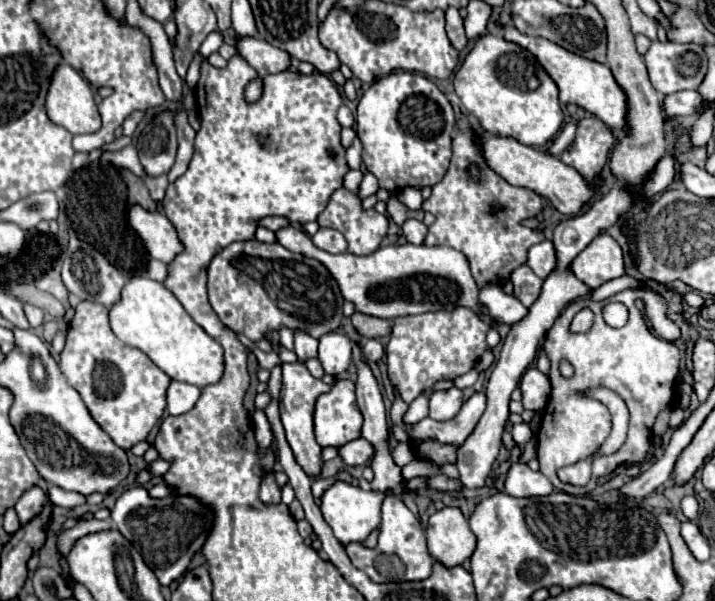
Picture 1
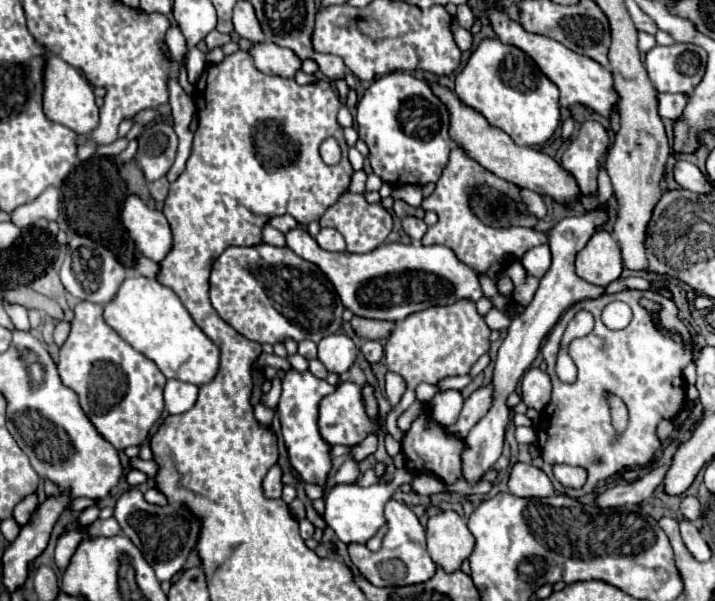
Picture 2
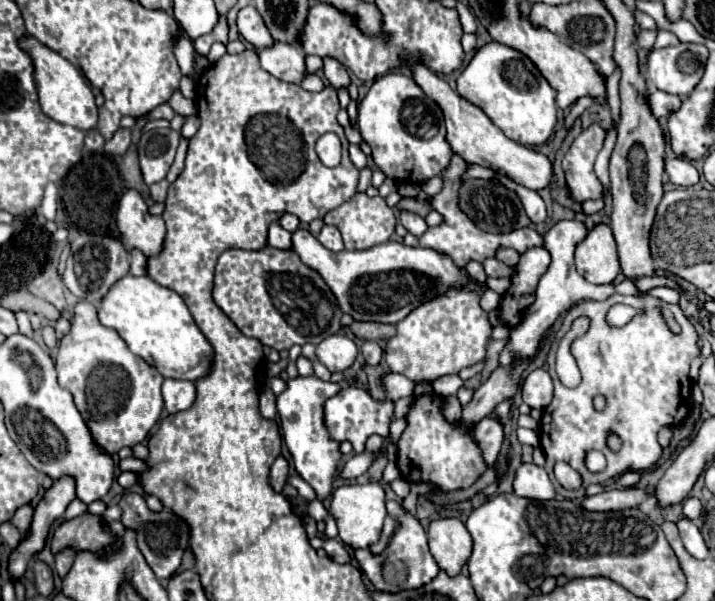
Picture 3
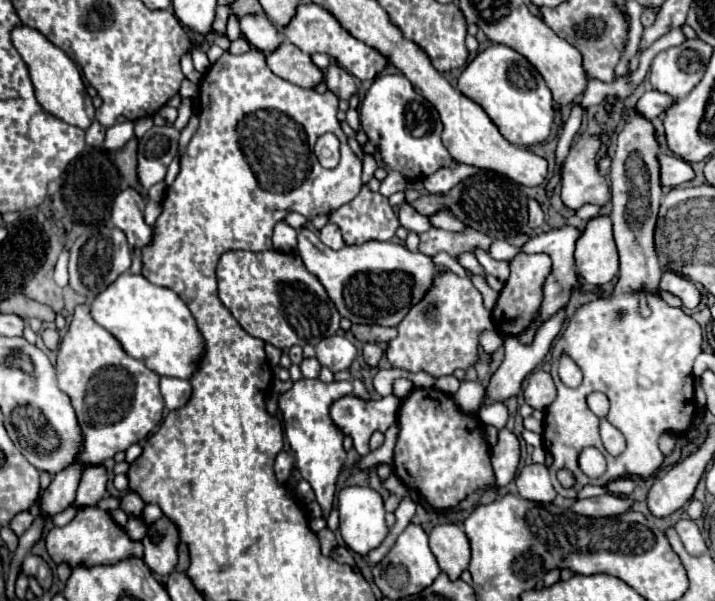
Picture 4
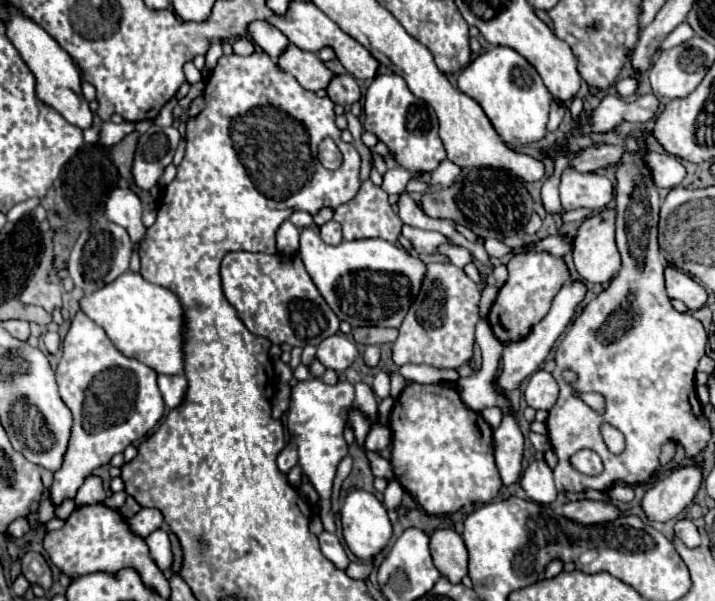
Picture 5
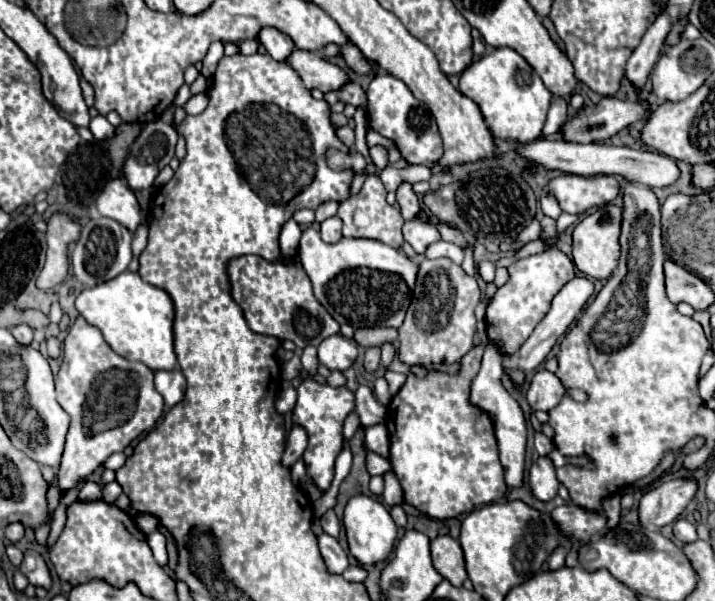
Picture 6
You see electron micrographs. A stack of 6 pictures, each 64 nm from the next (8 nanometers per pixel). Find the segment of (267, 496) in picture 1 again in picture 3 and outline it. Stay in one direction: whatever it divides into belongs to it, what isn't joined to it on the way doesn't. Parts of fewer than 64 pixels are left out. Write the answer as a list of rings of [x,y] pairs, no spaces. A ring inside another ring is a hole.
[[[278,456],[276,462],[272,464],[272,470],[270,470],[270,484],[276,492],[282,492],[282,486],[286,484],[286,478],[288,478],[288,462],[284,460],[284,456]]]

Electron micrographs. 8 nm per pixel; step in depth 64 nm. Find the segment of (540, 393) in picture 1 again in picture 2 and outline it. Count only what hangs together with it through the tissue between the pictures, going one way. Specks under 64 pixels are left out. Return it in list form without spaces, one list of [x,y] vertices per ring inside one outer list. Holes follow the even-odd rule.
[[[530,368],[522,378],[522,402],[528,408],[542,410],[550,402],[550,376],[540,368]]]

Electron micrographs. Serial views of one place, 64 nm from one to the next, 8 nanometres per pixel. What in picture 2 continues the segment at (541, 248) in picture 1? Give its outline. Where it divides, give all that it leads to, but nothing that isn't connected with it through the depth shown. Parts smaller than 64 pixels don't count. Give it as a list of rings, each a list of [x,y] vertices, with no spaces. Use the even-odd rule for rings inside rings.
[[[538,246],[538,248],[532,248],[528,250],[524,256],[522,256],[522,266],[526,268],[526,274],[528,276],[534,276],[534,278],[542,278],[548,268],[550,268],[550,248],[548,246]]]

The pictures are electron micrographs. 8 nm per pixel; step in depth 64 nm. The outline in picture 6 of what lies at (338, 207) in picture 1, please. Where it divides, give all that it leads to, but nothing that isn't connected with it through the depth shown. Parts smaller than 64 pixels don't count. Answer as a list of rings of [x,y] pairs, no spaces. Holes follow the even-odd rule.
[[[374,174],[366,176],[364,186],[356,196],[350,196],[348,200],[340,202],[338,216],[344,222],[342,234],[348,236],[348,238],[372,238],[372,240],[384,242],[384,244],[388,244],[388,246],[392,246],[396,250],[400,250],[402,244],[404,244],[404,238],[402,238],[404,218],[402,218],[398,208],[394,208],[394,206],[390,206],[386,202],[386,190],[384,190],[380,178],[374,176]]]

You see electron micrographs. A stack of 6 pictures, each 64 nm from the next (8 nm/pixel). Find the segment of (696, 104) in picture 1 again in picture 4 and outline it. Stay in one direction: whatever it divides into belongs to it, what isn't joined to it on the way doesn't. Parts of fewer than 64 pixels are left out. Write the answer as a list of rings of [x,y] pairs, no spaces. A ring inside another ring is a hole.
[[[650,90],[646,92],[634,106],[634,112],[640,114],[646,120],[654,120],[656,116],[660,116],[660,112],[664,112],[670,104],[674,102],[674,98],[658,92],[658,90]]]

